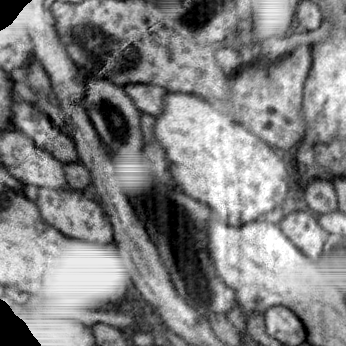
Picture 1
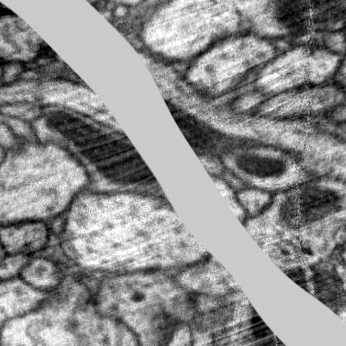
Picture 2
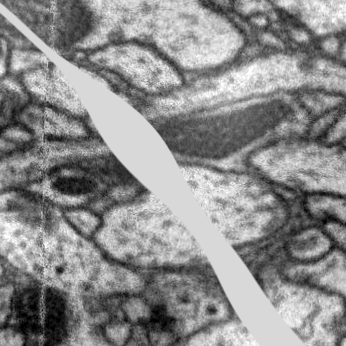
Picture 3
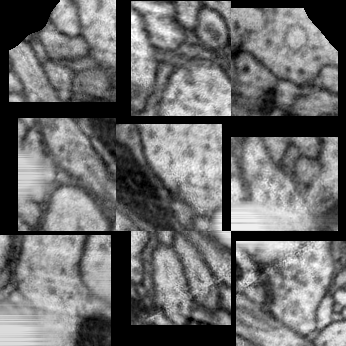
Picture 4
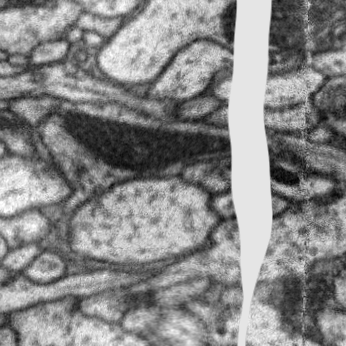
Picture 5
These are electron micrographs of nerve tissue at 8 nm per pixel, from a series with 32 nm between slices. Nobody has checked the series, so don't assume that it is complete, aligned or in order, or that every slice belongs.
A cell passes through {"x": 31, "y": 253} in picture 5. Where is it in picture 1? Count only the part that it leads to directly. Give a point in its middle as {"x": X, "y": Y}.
{"x": 334, "y": 222}

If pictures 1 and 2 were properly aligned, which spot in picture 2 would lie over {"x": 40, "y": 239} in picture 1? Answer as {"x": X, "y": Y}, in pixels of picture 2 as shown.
{"x": 236, "y": 16}

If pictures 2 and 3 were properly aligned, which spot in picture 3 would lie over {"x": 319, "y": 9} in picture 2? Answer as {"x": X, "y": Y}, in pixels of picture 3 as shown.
{"x": 43, "y": 22}

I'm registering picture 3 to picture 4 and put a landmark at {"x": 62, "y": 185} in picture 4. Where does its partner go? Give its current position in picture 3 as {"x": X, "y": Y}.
{"x": 248, "y": 45}

